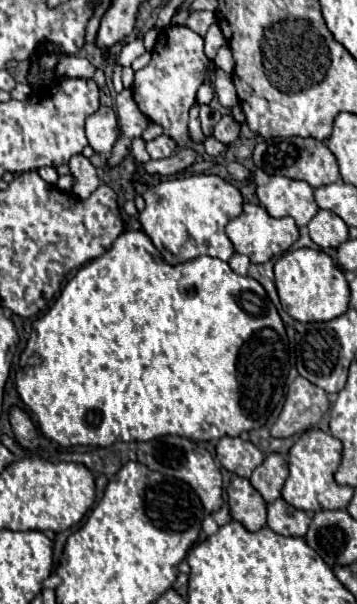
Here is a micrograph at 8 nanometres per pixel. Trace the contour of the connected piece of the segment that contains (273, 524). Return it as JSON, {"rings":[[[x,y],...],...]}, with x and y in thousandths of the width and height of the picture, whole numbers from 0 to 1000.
{"rings":[[[776,826],[770,833],[748,836],[748,873],[782,886],[849,889],[866,866],[871,856],[854,846],[815,839],[793,826]]]}

